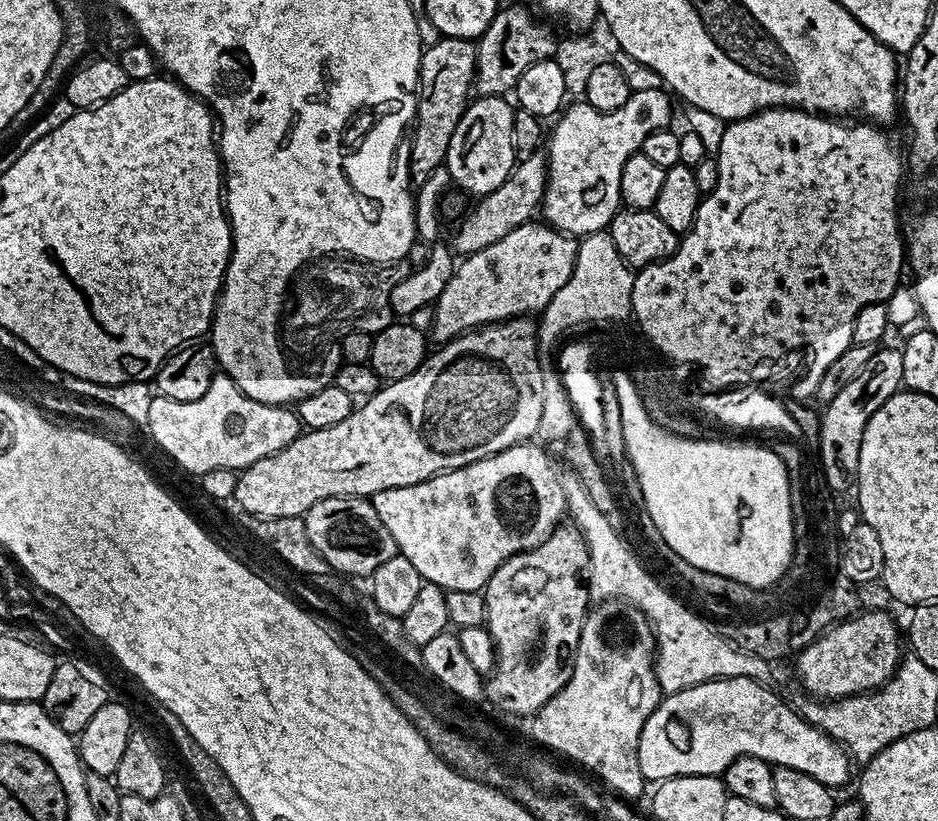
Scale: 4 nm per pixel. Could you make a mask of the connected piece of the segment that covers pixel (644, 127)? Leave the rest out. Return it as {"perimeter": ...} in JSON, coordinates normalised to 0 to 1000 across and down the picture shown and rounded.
{"perimeter":[[[699,107],[675,111],[667,129],[654,136],[639,136],[626,124],[600,133],[599,140],[592,147],[593,157],[582,171],[584,220],[578,263],[584,276],[611,290],[622,290],[630,283],[647,279],[655,261],[663,252],[661,218],[667,192],[682,184],[690,166],[717,150],[713,113],[708,112]]]}

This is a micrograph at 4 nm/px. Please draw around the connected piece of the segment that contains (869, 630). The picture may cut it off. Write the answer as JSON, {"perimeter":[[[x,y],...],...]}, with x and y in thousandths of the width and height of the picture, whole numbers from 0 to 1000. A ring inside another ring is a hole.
{"perimeter":[[[918,744],[916,748],[906,752],[904,755],[898,755],[893,760],[887,761],[886,765],[873,771],[869,776],[870,781],[867,784],[861,784],[853,794],[853,800],[849,804],[849,819],[853,822],[853,833],[861,842],[862,849],[869,850],[875,855],[881,853],[900,853],[903,848],[918,848],[921,843],[932,843],[942,837],[942,832],[954,821],[955,814],[958,811],[962,803],[962,793],[959,794],[959,780],[962,784],[962,770],[955,766],[955,760],[942,745],[924,745]]]}

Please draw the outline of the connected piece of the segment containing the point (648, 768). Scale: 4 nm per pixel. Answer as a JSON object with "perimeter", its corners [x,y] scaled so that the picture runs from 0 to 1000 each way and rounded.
{"perimeter":[[[794,823],[758,828],[742,833],[726,843],[717,843],[705,851],[695,866],[684,899],[680,904],[680,928],[684,933],[688,951],[703,952],[720,945],[765,945],[787,923],[803,921],[827,935],[845,935],[861,943],[865,948],[886,962],[893,962],[908,945],[909,927],[903,916],[853,871],[848,861],[835,857],[811,829]]]}

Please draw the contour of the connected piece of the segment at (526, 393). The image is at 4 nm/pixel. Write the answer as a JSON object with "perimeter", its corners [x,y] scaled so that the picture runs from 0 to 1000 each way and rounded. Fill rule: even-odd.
{"perimeter":[[[551,387],[532,395],[518,395],[504,403],[496,404],[494,409],[486,409],[483,414],[472,418],[465,430],[457,432],[441,456],[433,460],[410,467],[405,476],[391,484],[385,495],[376,496],[373,509],[366,514],[359,514],[356,519],[348,519],[348,524],[324,524],[317,536],[309,538],[296,553],[288,553],[275,563],[271,563],[264,570],[254,577],[254,585],[248,603],[251,611],[259,625],[278,631],[299,633],[303,629],[323,629],[330,621],[330,616],[338,614],[340,609],[346,609],[353,604],[386,604],[394,607],[400,599],[416,597],[417,594],[432,594],[438,590],[445,590],[465,580],[468,575],[482,575],[493,568],[501,568],[514,558],[522,558],[535,548],[539,548],[549,541],[558,541],[566,537],[576,525],[576,510],[578,509],[578,451],[574,432],[574,400],[566,389]]]}

